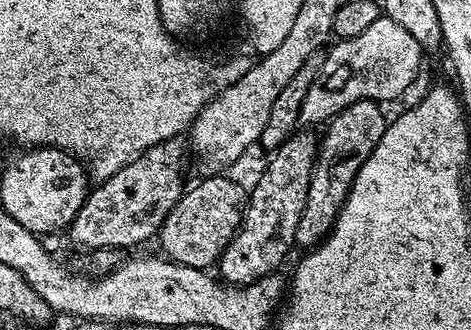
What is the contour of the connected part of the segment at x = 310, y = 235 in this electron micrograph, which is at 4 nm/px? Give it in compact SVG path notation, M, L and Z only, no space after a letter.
M360 99L347 105L337 115L330 118L324 128L325 136L319 139L317 163L311 173L311 185L307 189L307 201L295 229L295 244L301 249L312 249L328 235L341 206L345 204L347 193L367 157L383 137L387 118L380 106L372 99Z

